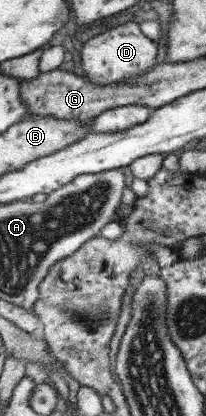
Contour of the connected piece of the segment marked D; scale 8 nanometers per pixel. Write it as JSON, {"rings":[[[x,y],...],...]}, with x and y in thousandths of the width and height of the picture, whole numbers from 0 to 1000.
{"rings":[[[650,46],[529,67],[403,103],[388,115],[388,142],[408,178],[447,188],[447,195],[500,204],[694,180],[762,156],[772,113],[752,106],[757,99],[694,79],[680,58],[680,50]]]}

